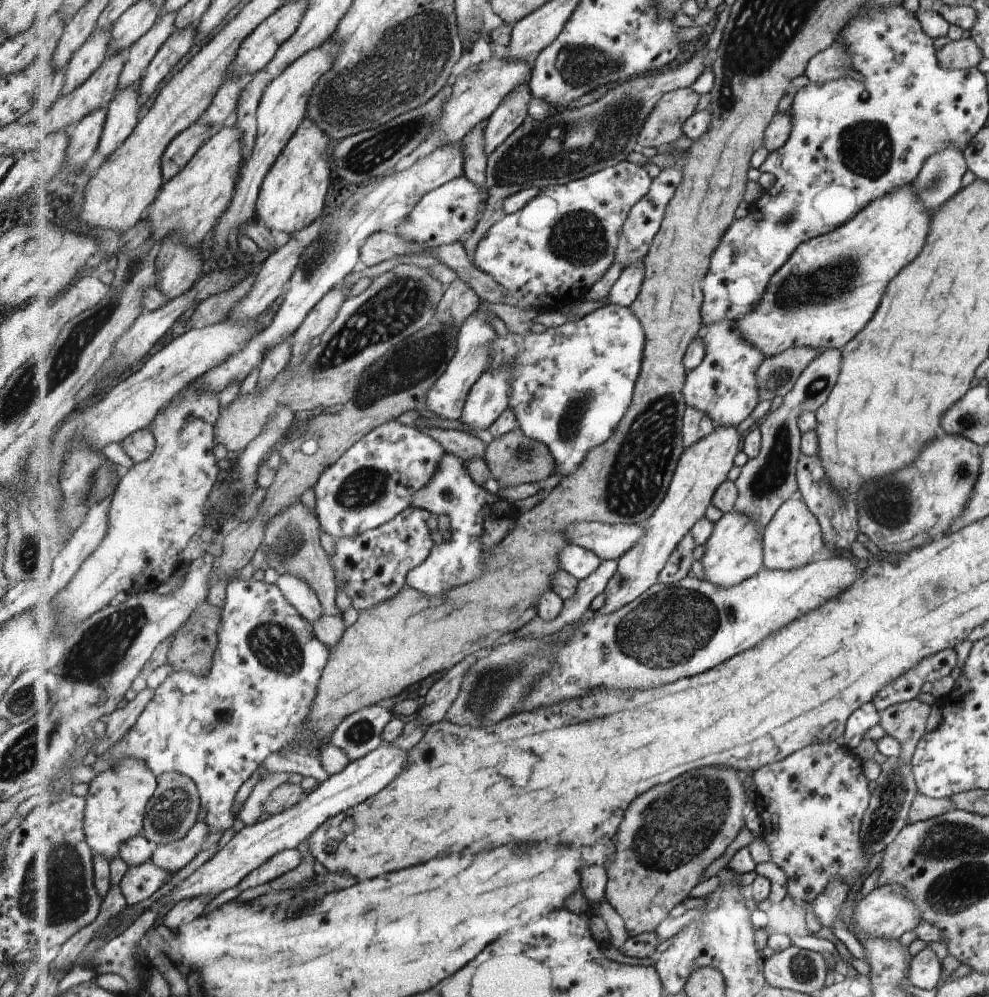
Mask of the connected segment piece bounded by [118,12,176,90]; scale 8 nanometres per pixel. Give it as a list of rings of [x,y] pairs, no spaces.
[[[171,12],[171,14],[165,14],[163,18],[158,20],[152,30],[149,30],[141,40],[126,52],[127,60],[123,72],[121,72],[121,76],[119,76],[118,88],[121,88],[121,90],[123,90],[123,88],[129,88],[129,86],[133,86],[133,84],[137,85],[143,79],[149,64],[151,64],[153,58],[155,58],[157,52],[161,49],[161,46],[175,33],[175,22],[176,14],[173,14],[173,12]]]

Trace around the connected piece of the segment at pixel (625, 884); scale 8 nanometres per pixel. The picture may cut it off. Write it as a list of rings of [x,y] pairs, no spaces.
[[[725,765],[701,767],[686,772],[669,784],[655,786],[629,806],[629,814],[625,814],[617,838],[609,844],[605,862],[608,876],[605,898],[621,916],[629,936],[656,931],[671,910],[701,884],[707,868],[725,854],[727,846],[733,844],[745,828],[747,790],[743,786],[743,776],[743,772]]]

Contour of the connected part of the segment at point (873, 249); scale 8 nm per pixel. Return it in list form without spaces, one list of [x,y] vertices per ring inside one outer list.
[[[903,185],[866,206],[856,217],[839,228],[801,243],[792,257],[772,276],[757,310],[735,322],[740,334],[765,356],[774,357],[793,347],[817,350],[843,349],[875,316],[887,284],[919,256],[931,222],[931,213],[920,202],[916,188]]]

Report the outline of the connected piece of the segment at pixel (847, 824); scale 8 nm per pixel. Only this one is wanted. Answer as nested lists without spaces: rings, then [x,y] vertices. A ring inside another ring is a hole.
[[[837,742],[830,743],[813,743],[808,747],[798,750],[796,753],[793,753],[791,756],[788,756],[785,760],[771,763],[770,765],[764,766],[756,771],[753,775],[753,783],[757,788],[758,796],[758,808],[760,818],[763,820],[763,832],[762,835],[764,839],[769,844],[772,852],[772,861],[777,863],[788,876],[787,886],[789,888],[790,898],[795,902],[799,910],[806,912],[806,908],[809,908],[809,905],[817,900],[817,897],[824,892],[824,889],[827,888],[828,884],[831,881],[849,881],[850,883],[853,880],[859,878],[867,868],[867,858],[861,850],[859,844],[859,832],[861,832],[861,820],[869,808],[871,802],[872,791],[869,789],[869,779],[866,775],[864,769],[864,762],[861,761],[854,752],[845,746],[840,746]]]

